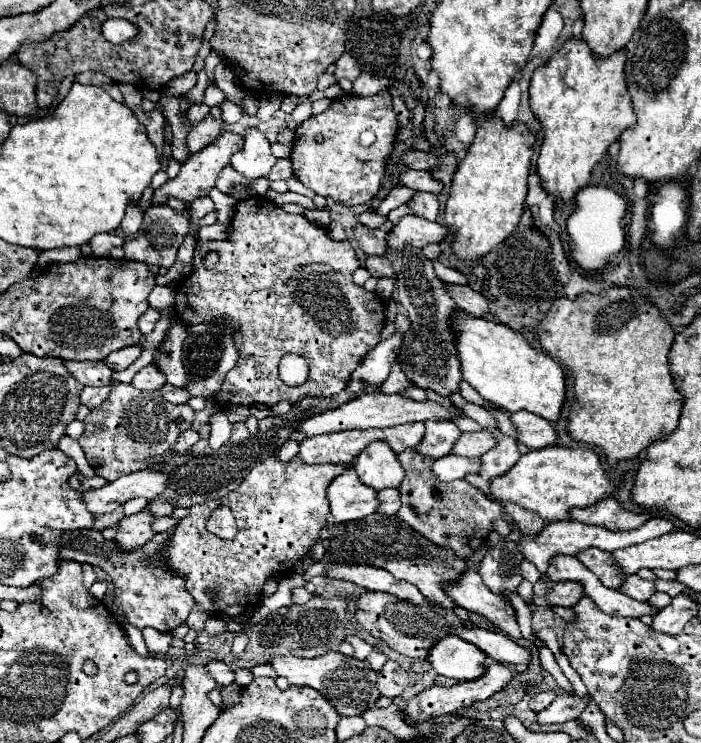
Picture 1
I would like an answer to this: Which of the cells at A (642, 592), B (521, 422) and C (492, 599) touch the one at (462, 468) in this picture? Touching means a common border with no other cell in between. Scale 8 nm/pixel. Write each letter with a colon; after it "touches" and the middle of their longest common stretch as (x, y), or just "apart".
A: apart
B: apart
C: apart

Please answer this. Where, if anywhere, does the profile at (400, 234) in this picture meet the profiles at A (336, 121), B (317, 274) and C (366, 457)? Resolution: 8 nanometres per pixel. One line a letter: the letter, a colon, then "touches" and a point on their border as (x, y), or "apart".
A: apart
B: apart
C: apart

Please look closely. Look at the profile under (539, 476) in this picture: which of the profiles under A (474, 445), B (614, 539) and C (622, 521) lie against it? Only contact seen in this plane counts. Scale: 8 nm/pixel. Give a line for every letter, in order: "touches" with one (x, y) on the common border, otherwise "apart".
A: apart
B: touches (557, 520)
C: touches (588, 507)

